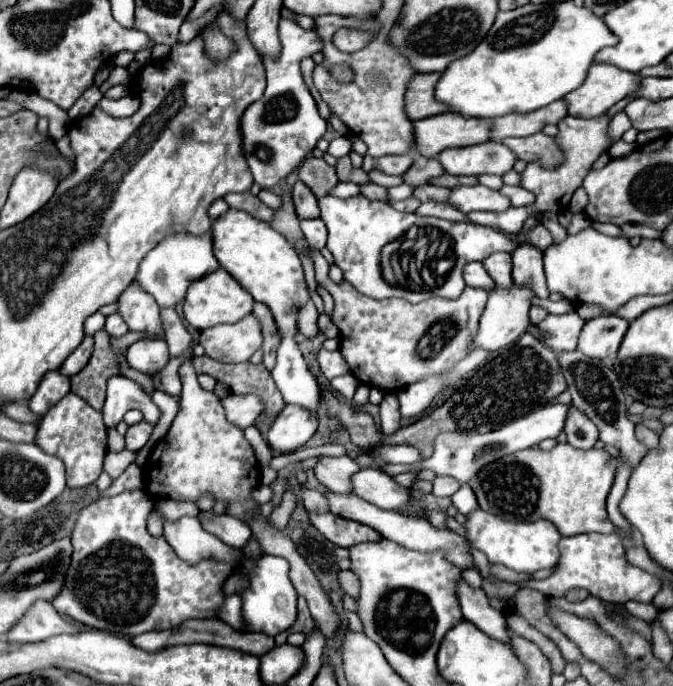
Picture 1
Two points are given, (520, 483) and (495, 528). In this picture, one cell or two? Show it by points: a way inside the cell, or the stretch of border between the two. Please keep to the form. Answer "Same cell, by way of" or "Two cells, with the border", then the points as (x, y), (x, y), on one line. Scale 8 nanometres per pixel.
Two cells, with the border (479, 508), (487, 511), (487, 513), (498, 515), (501, 519), (507, 521), (535, 522), (546, 519), (555, 524), (562, 537)

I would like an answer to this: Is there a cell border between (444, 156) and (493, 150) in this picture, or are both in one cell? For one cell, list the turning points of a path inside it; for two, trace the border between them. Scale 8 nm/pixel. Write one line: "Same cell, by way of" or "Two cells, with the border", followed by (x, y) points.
Same cell, by way of (460, 168), (473, 166), (489, 149)

